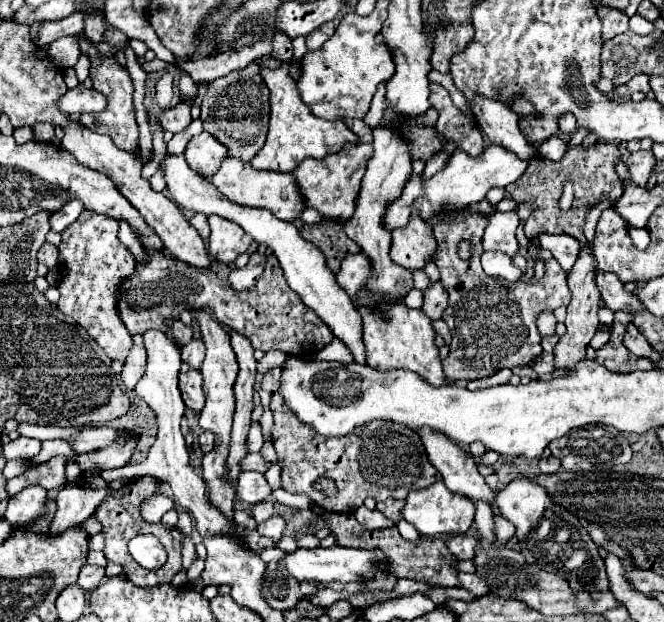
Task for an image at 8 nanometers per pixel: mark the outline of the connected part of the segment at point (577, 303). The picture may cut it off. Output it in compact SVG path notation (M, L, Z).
M585 245L581 249L581 257L577 259L577 263L573 265L571 273L567 275L567 281L569 281L569 289L571 289L571 303L567 307L567 319L565 319L565 325L567 325L567 333L559 339L559 343L555 345L553 349L553 357L555 357L555 371L557 369L573 369L581 359L585 359L585 351L587 351L587 345L589 341L593 339L593 335L597 333L599 329L599 319L597 319L597 303L601 299L601 293L595 285L595 273L593 273L593 255L589 251L589 245Z

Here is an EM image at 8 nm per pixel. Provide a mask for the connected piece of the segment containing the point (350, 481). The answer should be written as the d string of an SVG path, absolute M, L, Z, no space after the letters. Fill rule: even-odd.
M273 367L265 373L261 389L269 391L271 397L271 411L273 411L273 431L271 431L271 441L275 445L277 457L283 461L283 471L281 471L281 481L283 481L283 489L289 493L305 493L309 495L309 499L319 505L321 509L329 511L329 513L355 513L355 509L359 509L365 501L365 497L373 497L375 501L383 501L383 499L405 499L409 491L417 491L417 489L425 489L429 485L435 483L435 473L437 469L429 463L429 459L425 457L425 447L421 445L421 439L417 437L417 433L405 425L393 423L393 421L369 421L361 427L357 427L353 433L359 435L345 435L345 437L325 437L319 435L313 427L303 425L297 415L287 407L285 399L279 393L279 383L281 383L281 367ZM311 479L333 479L337 493L333 497L317 491L313 487Z

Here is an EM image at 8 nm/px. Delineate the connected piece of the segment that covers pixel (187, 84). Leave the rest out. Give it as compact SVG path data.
M183 72L179 81L180 101L186 96L196 96L198 88L187 72Z

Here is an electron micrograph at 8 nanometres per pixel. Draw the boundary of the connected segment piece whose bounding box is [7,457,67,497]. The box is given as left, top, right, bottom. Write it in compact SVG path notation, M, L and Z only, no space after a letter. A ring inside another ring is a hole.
M53 457L47 463L43 463L35 469L31 469L31 471L7 481L9 497L13 497L17 491L21 491L27 485L41 485L47 491L65 487L65 483L67 483L65 465L67 465L67 457Z

